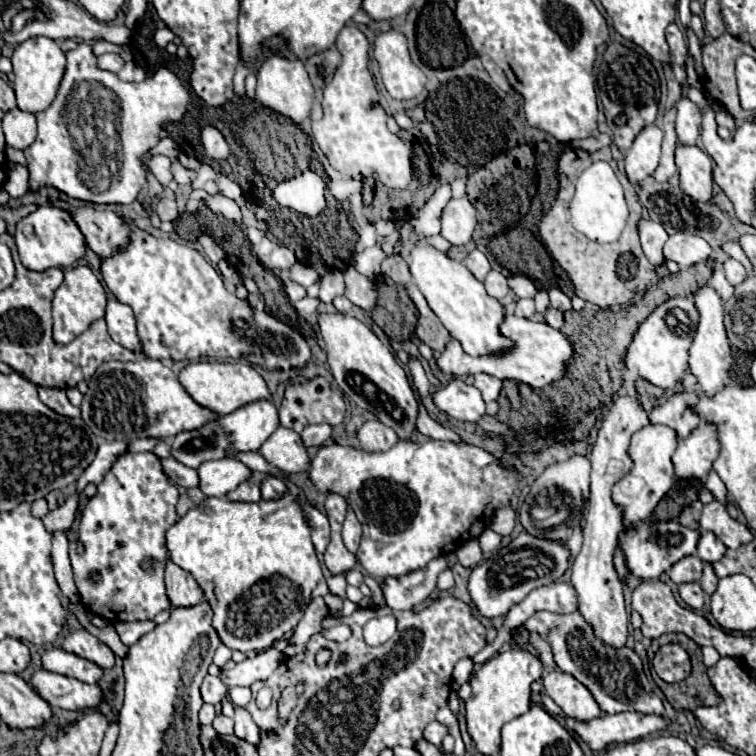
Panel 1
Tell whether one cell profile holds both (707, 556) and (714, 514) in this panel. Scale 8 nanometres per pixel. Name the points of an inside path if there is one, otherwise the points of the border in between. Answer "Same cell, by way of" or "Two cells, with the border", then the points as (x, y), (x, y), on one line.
Two cells, with the border (701, 531), (713, 532), (720, 540), (722, 540), (722, 542), (724, 542), (724, 544), (727, 546), (727, 549)

